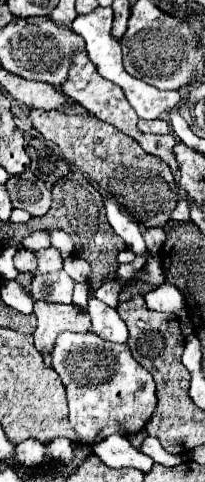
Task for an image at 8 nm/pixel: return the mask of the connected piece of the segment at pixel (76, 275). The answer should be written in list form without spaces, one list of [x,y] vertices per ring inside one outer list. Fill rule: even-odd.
[[[70,256],[70,258],[64,260],[64,270],[66,270],[66,274],[74,282],[90,278],[90,266],[88,266],[88,262],[82,260],[82,258],[76,258],[76,256]]]

